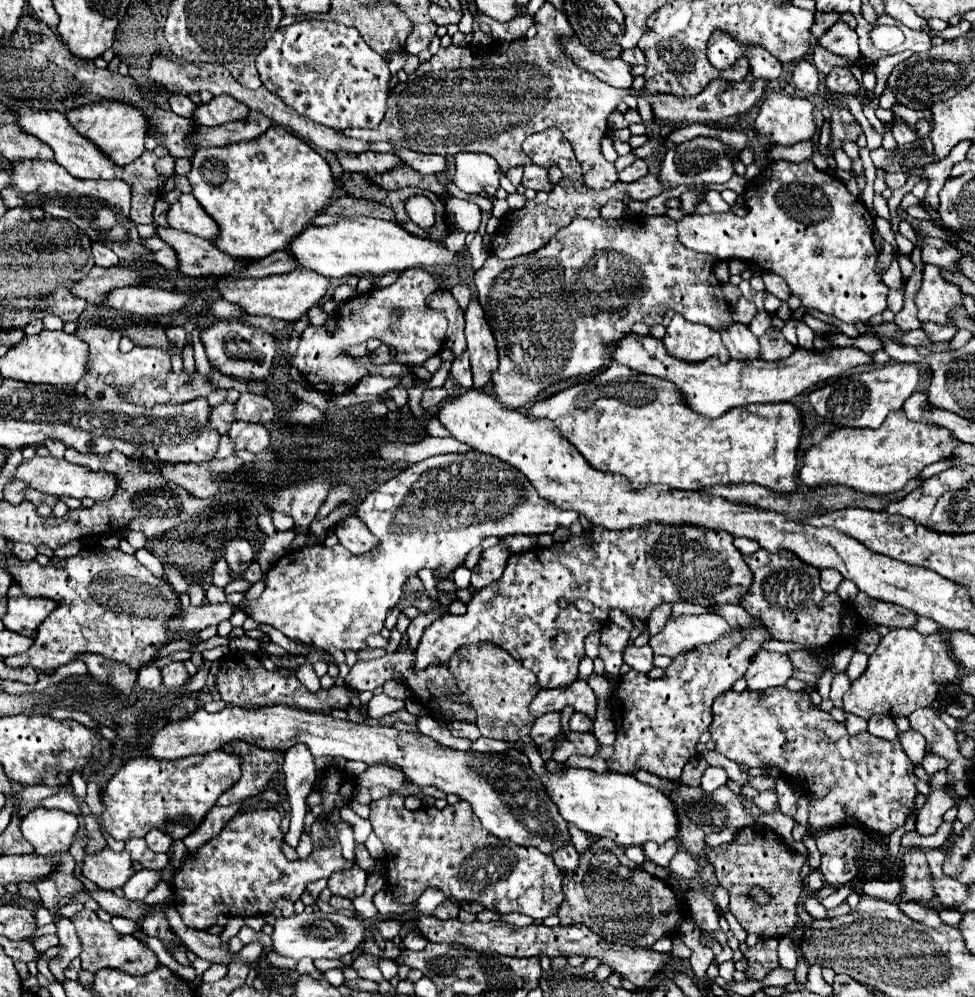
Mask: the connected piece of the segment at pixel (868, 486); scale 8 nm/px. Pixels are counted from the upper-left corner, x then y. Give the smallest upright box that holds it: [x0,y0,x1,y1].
[800,410,958,494]

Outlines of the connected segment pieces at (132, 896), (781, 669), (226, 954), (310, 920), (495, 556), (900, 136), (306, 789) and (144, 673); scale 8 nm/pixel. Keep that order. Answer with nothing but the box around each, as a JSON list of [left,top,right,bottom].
[[124,870,160,902],[744,650,798,690],[164,906,234,966],[272,910,370,960],[472,544,512,590],[892,122,916,142],[284,744,316,848],[138,664,162,688]]

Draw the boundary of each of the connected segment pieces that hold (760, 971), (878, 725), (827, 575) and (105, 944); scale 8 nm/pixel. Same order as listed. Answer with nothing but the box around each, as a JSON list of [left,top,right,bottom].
[[748,938,776,980],[868,716,898,740],[820,570,842,592],[70,910,158,976]]

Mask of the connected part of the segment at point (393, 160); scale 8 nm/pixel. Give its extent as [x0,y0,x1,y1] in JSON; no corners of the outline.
[336,150,402,172]

